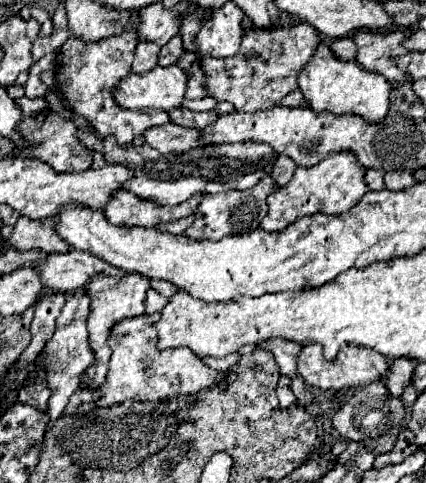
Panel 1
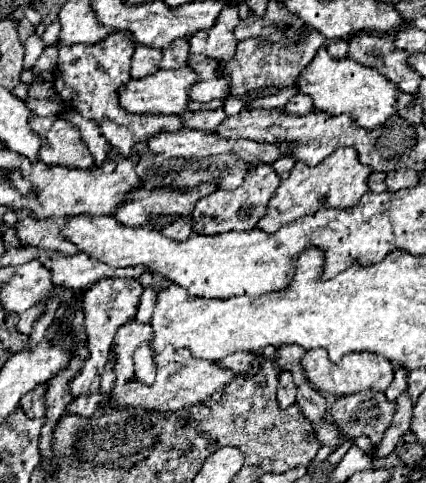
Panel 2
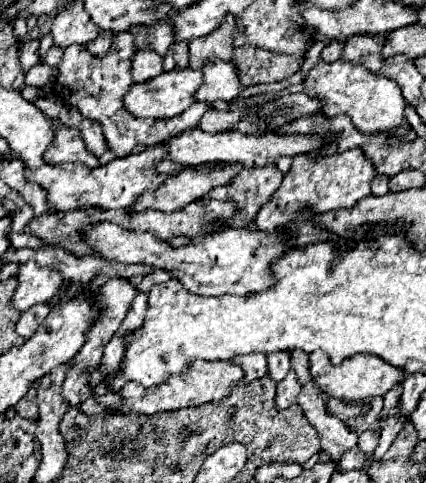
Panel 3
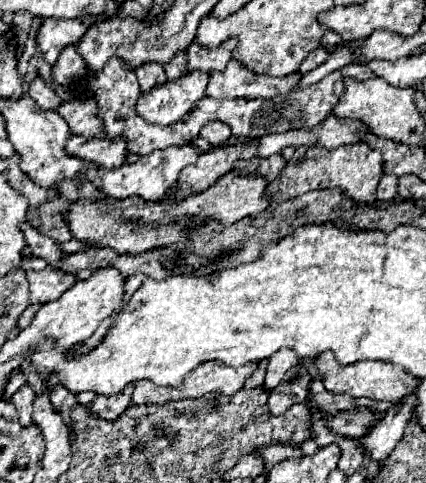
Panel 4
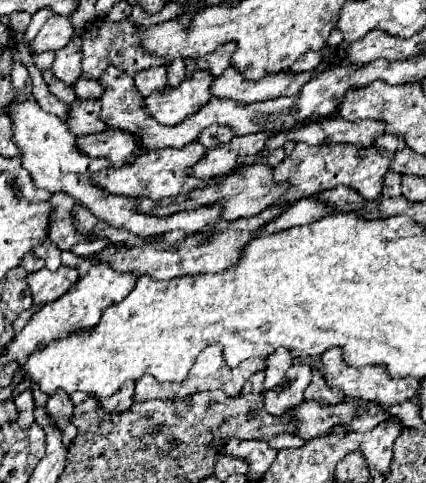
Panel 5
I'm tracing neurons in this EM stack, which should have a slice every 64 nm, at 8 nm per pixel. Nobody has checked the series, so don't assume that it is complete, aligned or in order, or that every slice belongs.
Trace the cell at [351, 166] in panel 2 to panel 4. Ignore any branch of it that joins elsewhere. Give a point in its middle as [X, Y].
[358, 169]

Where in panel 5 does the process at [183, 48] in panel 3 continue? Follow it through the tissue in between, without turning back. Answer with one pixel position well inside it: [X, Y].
[176, 73]

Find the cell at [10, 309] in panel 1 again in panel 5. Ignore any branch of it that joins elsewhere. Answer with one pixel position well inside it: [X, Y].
[46, 286]

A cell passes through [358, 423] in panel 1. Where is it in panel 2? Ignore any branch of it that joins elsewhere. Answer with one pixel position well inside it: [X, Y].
[369, 414]

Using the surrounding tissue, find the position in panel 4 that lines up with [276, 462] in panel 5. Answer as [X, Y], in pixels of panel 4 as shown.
[276, 462]

